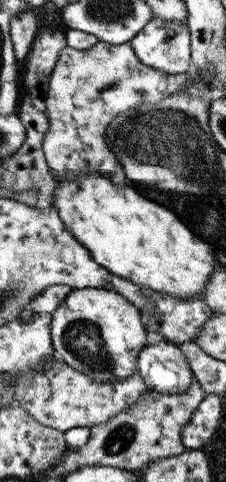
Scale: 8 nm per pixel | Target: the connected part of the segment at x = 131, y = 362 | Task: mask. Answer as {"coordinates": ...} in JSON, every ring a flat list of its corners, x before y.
{"coordinates":[[73,289,51,321,53,356,94,381,116,381,138,373,139,354,146,347,147,328,142,311,116,291]]}

